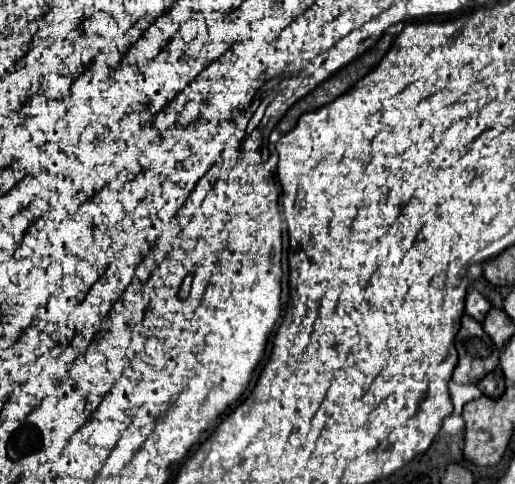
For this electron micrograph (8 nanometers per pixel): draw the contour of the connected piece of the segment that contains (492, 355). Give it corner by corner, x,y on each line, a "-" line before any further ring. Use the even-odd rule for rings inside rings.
469,315
461,321
461,331
455,339
459,351
459,363
453,371
453,381
461,385
475,385
483,375
491,373
499,365
499,349

